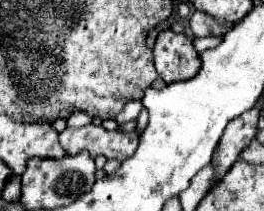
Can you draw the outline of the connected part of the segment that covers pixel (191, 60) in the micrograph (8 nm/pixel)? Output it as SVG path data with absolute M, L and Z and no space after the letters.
M171 29L157 35L153 55L157 73L165 83L187 81L201 67L199 53L195 51L193 41L183 33L173 33Z

